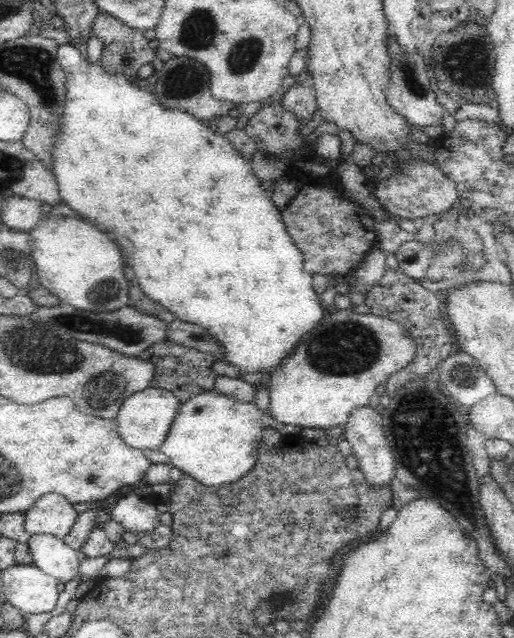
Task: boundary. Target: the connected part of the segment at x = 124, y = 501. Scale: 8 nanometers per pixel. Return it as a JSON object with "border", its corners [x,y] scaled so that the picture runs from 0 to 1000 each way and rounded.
{"border":[[[245,776],[214,799],[218,810],[241,831],[263,837],[296,837],[313,820],[313,807],[300,790],[270,781],[268,776]]]}

